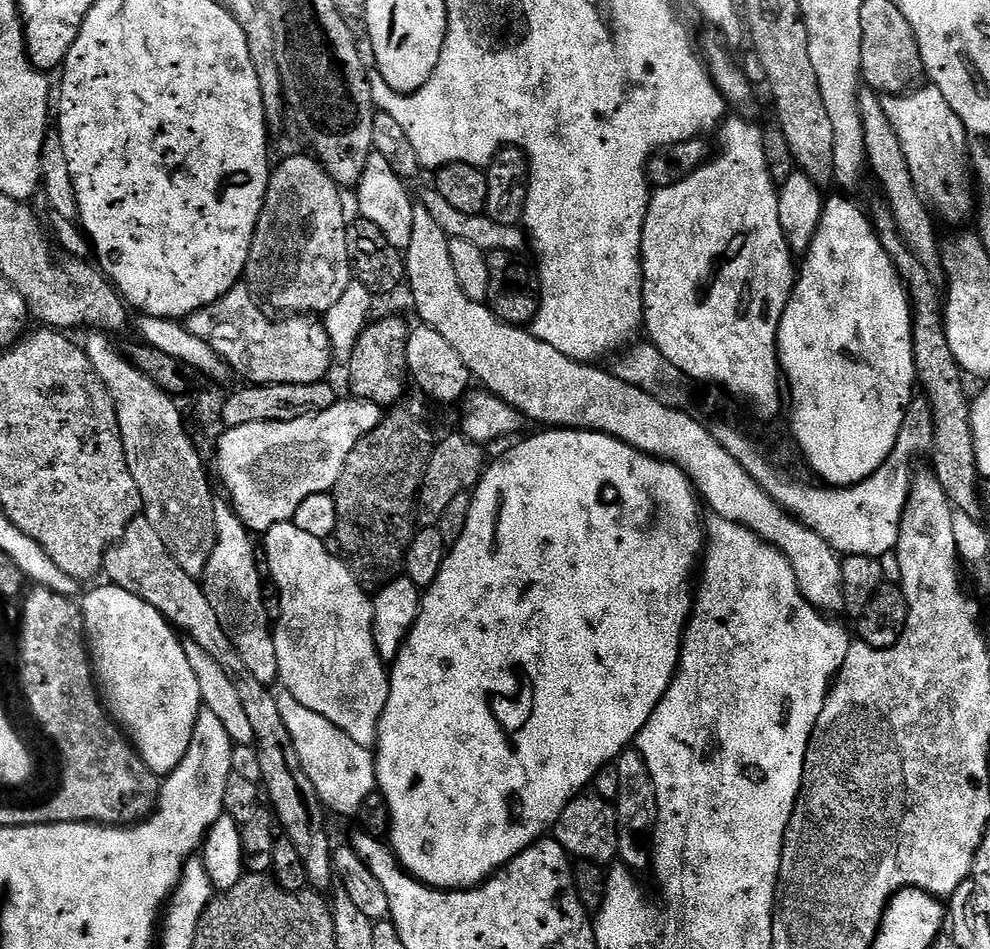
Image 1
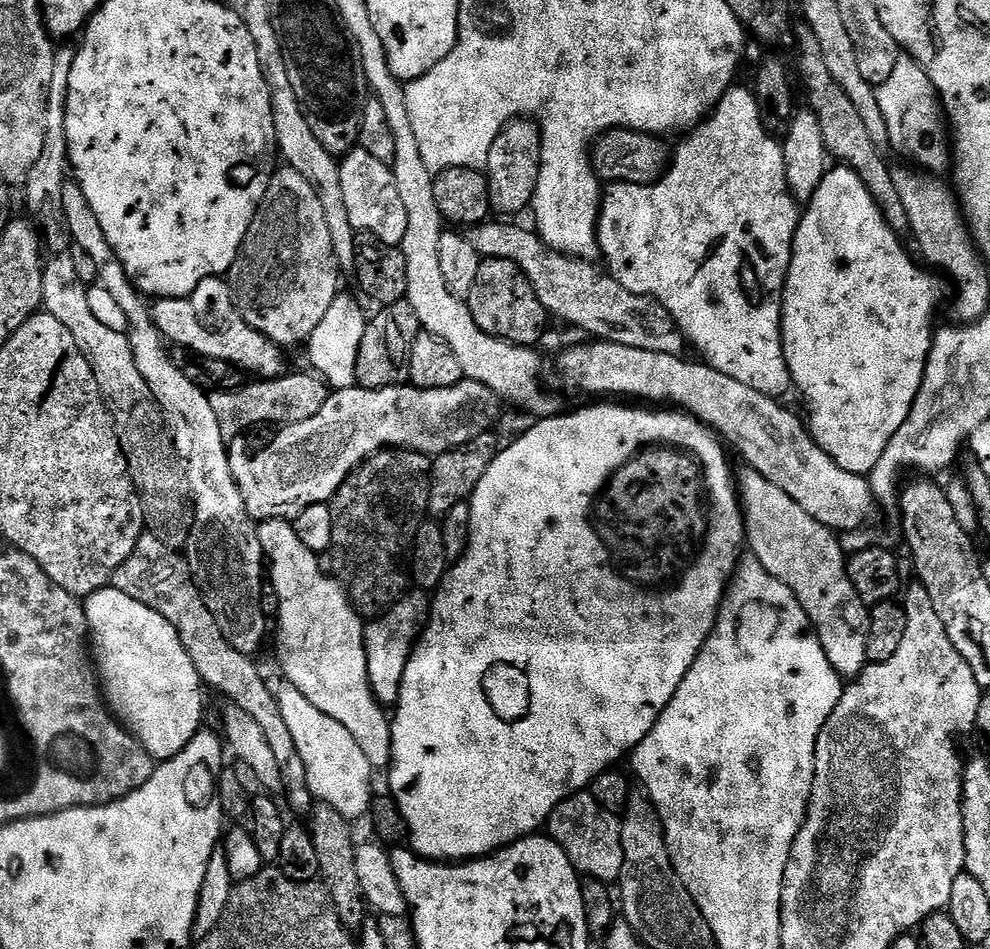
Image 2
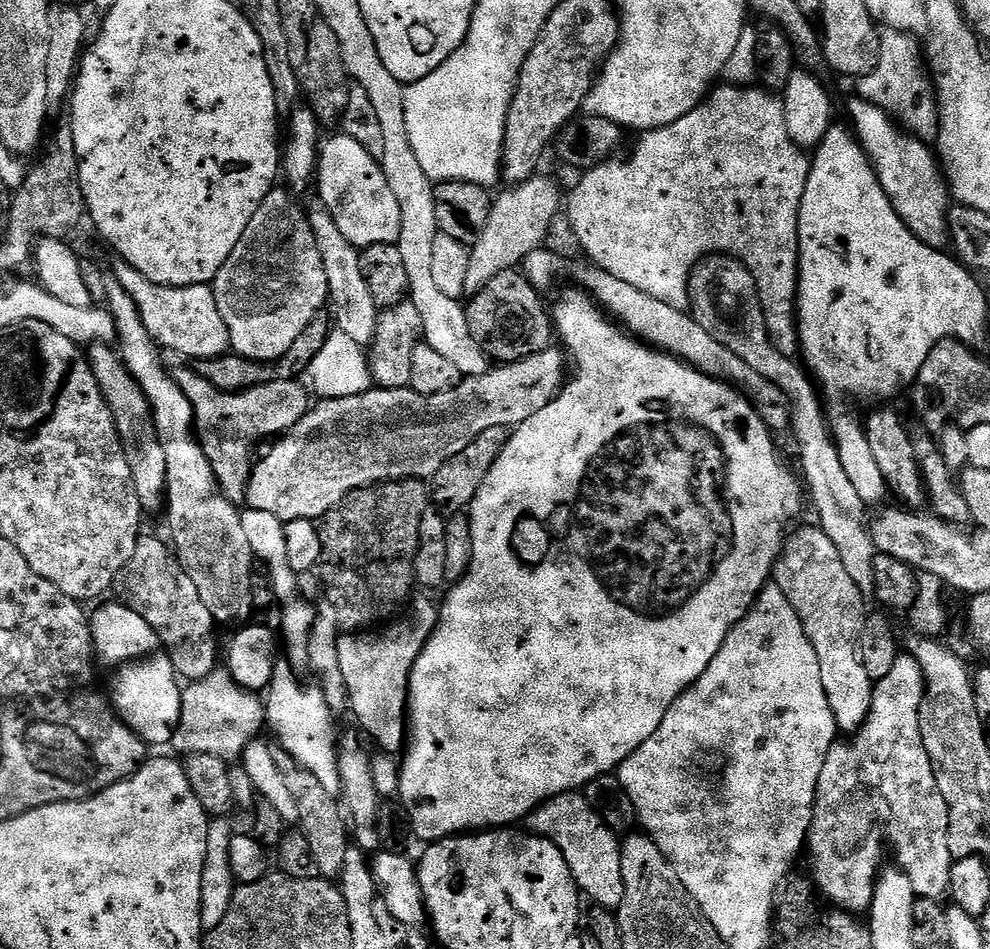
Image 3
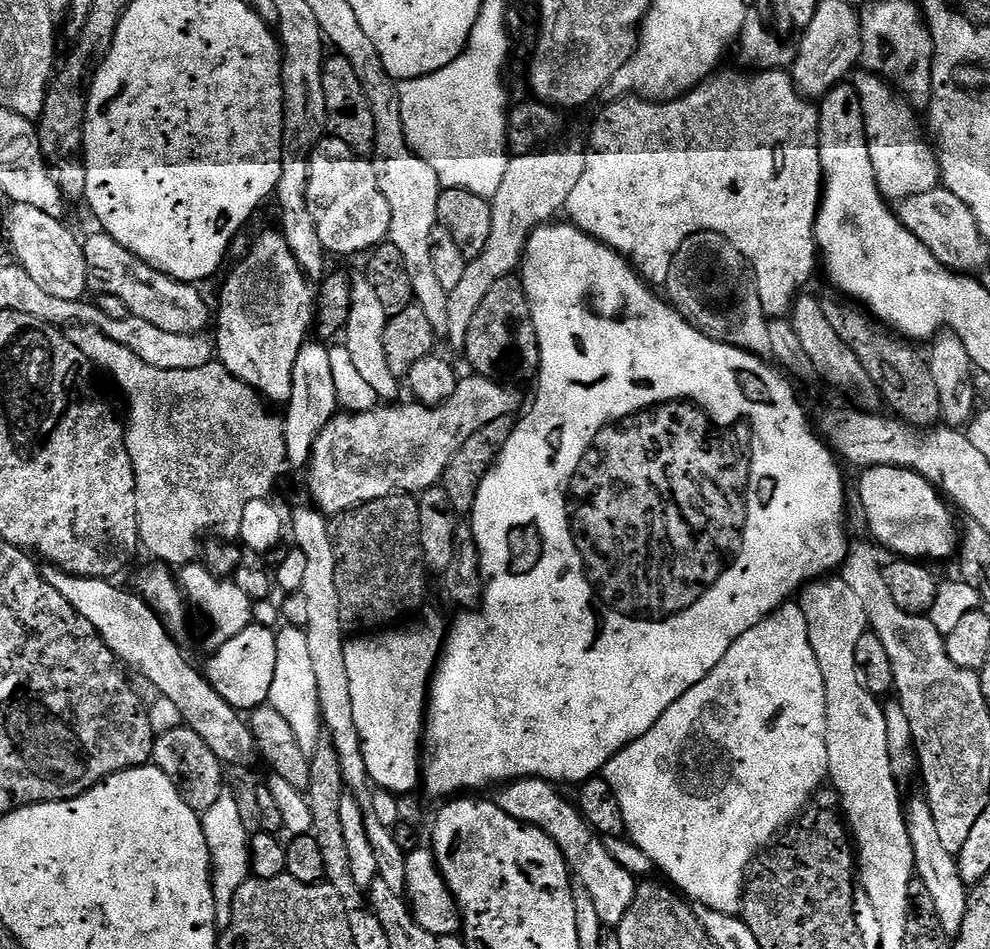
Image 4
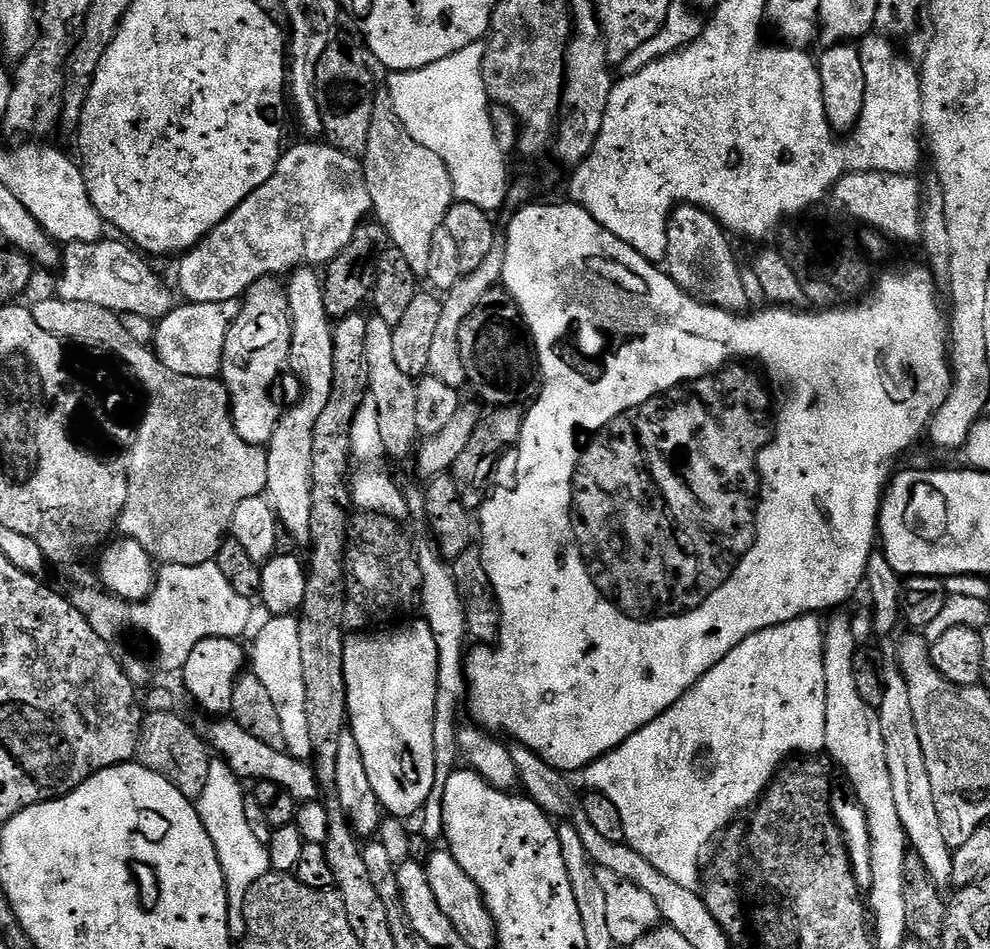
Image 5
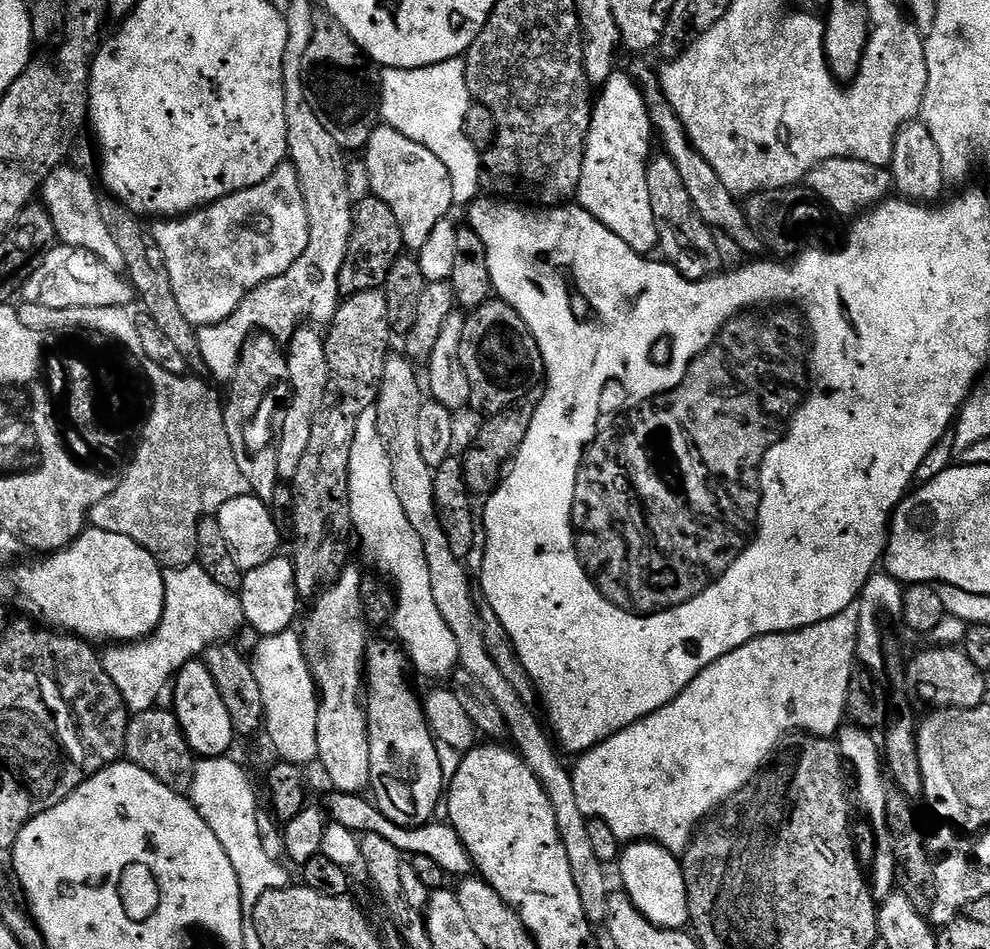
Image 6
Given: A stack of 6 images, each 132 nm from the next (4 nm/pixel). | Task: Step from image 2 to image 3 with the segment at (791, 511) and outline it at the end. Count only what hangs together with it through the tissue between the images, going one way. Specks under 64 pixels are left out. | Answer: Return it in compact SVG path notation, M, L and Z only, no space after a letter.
M819 526L804 528L796 537L787 541L786 547L774 569L775 587L781 588L798 618L806 638L818 654L822 670L822 684L834 710L836 727L841 733L855 734L866 722L872 705L874 682L860 663L860 635L864 629L865 593L854 586L834 542Z

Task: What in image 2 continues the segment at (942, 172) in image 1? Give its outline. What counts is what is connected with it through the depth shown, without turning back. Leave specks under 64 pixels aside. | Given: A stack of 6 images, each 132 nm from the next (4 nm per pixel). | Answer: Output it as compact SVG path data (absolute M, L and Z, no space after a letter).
M911 56L899 57L886 82L875 85L878 106L882 109L882 118L886 118L888 144L896 147L904 156L913 160L917 169L929 174L944 174L950 168L950 132L946 127L946 116L942 111L936 87L922 70L922 66Z

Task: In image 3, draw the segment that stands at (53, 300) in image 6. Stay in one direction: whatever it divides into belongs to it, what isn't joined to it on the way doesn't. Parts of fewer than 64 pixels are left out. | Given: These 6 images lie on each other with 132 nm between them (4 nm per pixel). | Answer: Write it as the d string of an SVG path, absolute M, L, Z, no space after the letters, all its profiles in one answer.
M123 262L117 265L115 275L140 307L144 325L161 349L168 351L169 348L180 356L189 356L192 362L212 360L229 351L230 334L226 322L222 320L222 314L218 312L218 302L209 285L191 284L185 288L171 288L150 282L150 278L134 270L134 266Z

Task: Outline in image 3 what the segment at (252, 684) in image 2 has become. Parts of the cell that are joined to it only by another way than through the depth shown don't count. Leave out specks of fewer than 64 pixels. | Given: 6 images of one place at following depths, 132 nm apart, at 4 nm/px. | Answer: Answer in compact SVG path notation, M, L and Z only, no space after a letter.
M141 535L138 546L134 546L134 558L130 558L121 570L114 592L150 622L176 667L177 677L184 679L185 676L188 682L207 681L222 656L222 648L220 652L220 644L216 641L218 625L210 610L206 610L194 581L186 574L175 551L165 541L164 544L156 536Z

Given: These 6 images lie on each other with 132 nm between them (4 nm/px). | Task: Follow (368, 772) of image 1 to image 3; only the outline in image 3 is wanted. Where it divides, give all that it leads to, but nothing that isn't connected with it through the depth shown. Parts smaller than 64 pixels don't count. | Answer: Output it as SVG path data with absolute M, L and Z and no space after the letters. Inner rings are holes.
M287 658L277 659L273 668L272 681L269 682L266 689L266 696L268 696L268 724L272 727L273 734L276 735L275 743L279 747L285 748L302 767L310 770L310 774L314 774L318 778L318 782L329 786L339 785L340 754L338 751L338 735L336 736L337 717L330 710L330 706L326 706L326 698L319 687L307 688L296 676L299 675L297 669L292 667L291 660ZM218 664L210 680L197 681L181 691L182 714L171 747L184 756L211 754L229 764L237 763L249 742L257 739L266 724L266 708L255 691L235 682L227 665Z

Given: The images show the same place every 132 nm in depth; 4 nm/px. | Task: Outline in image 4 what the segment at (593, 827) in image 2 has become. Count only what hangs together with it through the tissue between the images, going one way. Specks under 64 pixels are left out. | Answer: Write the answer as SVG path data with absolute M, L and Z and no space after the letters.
M528 776L525 780L513 780L501 787L494 803L510 818L518 818L518 822L534 826L551 838L568 863L569 873L575 881L594 898L594 906L598 909L598 918L602 918L605 926L618 926L622 918L630 910L636 897L637 877L632 876L610 854L607 843L601 835L588 823L579 807L570 799L559 796L555 783L540 780L537 776Z

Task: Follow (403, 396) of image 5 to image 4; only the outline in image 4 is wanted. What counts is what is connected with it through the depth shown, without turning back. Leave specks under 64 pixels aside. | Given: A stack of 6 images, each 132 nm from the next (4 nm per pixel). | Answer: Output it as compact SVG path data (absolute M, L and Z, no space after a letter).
M353 275L351 277L352 289L350 290L350 316L349 321L342 333L342 345L350 352L352 363L358 369L360 377L363 377L371 389L377 395L380 402L396 402L401 399L400 388L402 392L401 381L394 374L390 374L390 366L386 363L386 346L384 345L384 335L386 334L386 326L388 325L389 316L386 314L386 306L382 306L382 301L378 298L378 293L374 290L374 286L370 286L367 275Z

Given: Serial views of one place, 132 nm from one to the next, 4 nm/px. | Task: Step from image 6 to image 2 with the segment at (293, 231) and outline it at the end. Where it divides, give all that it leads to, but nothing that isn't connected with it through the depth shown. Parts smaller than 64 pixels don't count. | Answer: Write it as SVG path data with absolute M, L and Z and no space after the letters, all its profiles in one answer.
M355 147L347 156L339 161L342 178L342 198L346 202L346 214L350 214L350 226L357 233L368 232L387 244L399 245L406 238L406 206L402 206L402 197L398 194L398 182L394 182L394 174L389 165L378 162L378 158L366 154L362 147Z

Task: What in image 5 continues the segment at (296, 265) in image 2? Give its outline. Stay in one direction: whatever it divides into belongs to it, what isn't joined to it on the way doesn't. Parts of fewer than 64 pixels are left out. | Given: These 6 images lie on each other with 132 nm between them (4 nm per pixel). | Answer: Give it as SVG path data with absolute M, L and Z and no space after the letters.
M276 278L254 282L244 293L238 318L226 334L222 362L222 379L232 400L234 430L246 442L267 446L278 426L282 408L272 401L272 387L280 371L289 367L291 341L292 319L285 285Z

